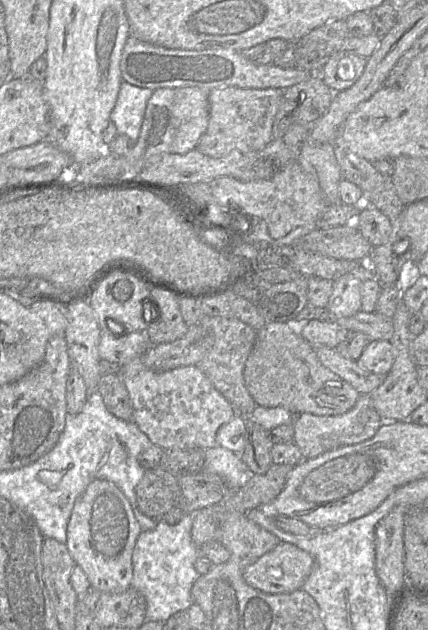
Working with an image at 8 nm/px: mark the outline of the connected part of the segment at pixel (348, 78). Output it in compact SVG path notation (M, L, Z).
M338 50L323 65L323 82L334 92L346 90L363 73L367 59L350 51Z

